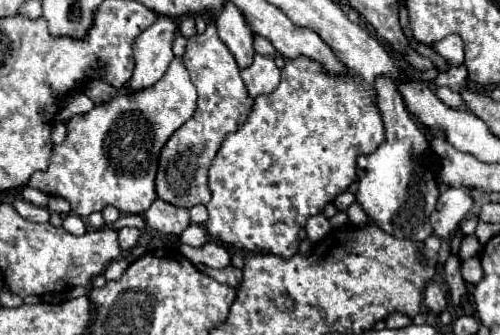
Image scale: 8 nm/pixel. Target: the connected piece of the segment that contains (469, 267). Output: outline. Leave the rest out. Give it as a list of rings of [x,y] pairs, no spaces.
[[[478,257],[462,261],[462,277],[470,285],[474,285],[474,283],[478,283],[482,279],[482,267],[480,267],[480,259]]]

